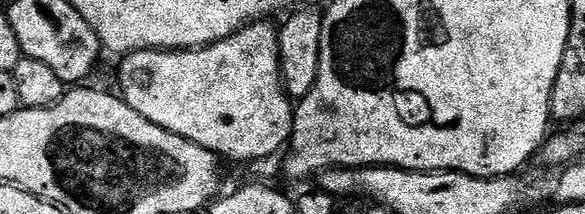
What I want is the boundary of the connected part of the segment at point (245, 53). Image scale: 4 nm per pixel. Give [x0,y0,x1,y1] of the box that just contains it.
[119,21,294,165]

